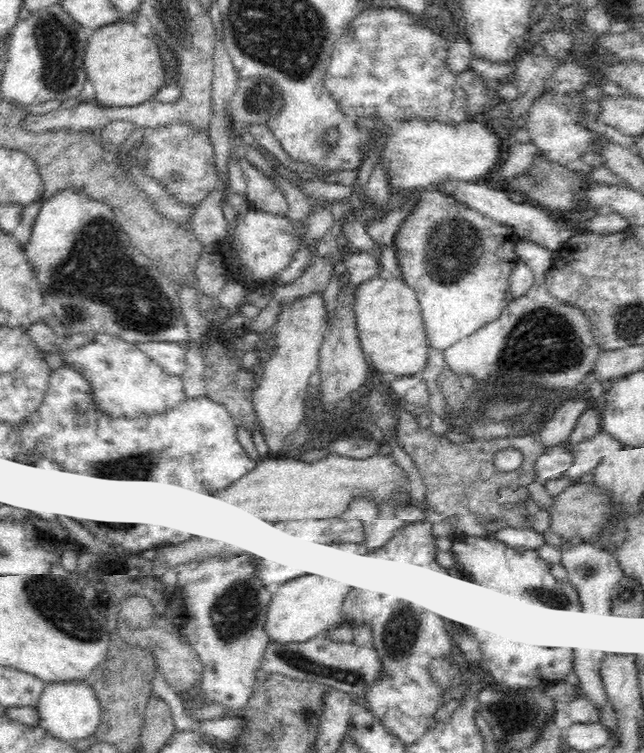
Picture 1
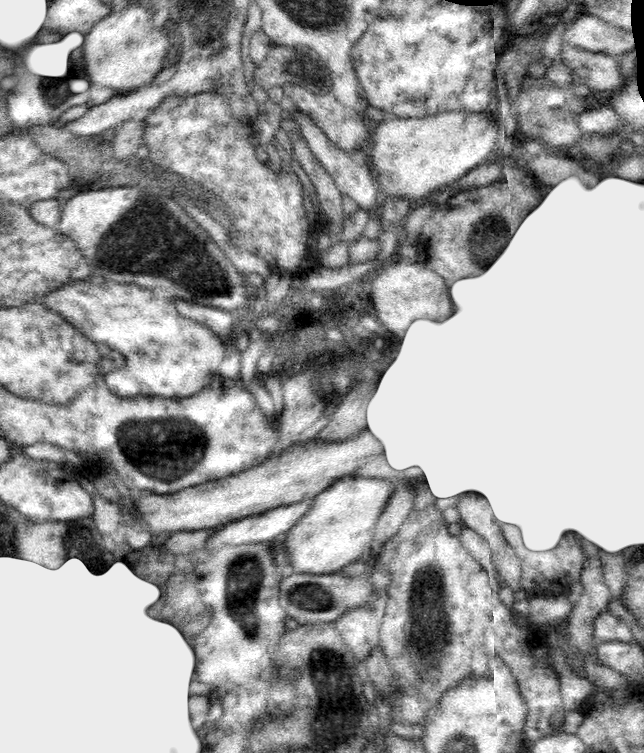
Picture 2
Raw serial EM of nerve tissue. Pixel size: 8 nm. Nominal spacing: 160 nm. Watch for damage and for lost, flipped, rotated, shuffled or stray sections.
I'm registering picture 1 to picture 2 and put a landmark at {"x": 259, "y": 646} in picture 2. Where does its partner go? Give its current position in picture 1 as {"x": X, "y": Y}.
{"x": 241, "y": 704}

